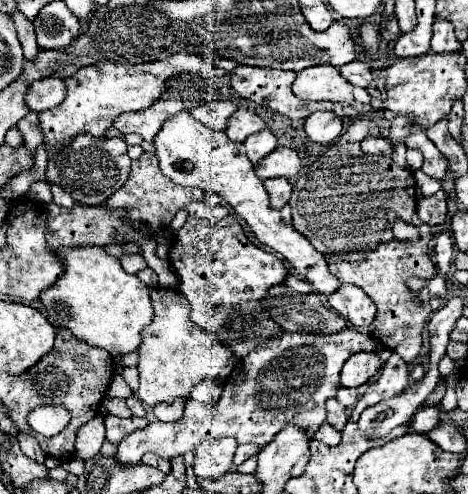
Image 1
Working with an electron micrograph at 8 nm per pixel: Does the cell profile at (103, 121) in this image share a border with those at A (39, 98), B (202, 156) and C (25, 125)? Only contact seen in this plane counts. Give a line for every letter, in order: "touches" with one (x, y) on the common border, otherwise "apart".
A: touches (60, 103)
B: apart
C: touches (41, 128)

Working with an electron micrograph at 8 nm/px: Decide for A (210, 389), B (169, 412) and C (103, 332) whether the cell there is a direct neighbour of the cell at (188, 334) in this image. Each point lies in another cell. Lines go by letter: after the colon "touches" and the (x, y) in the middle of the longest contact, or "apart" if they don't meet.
A: touches (192, 388)
B: touches (168, 403)
C: touches (151, 320)

